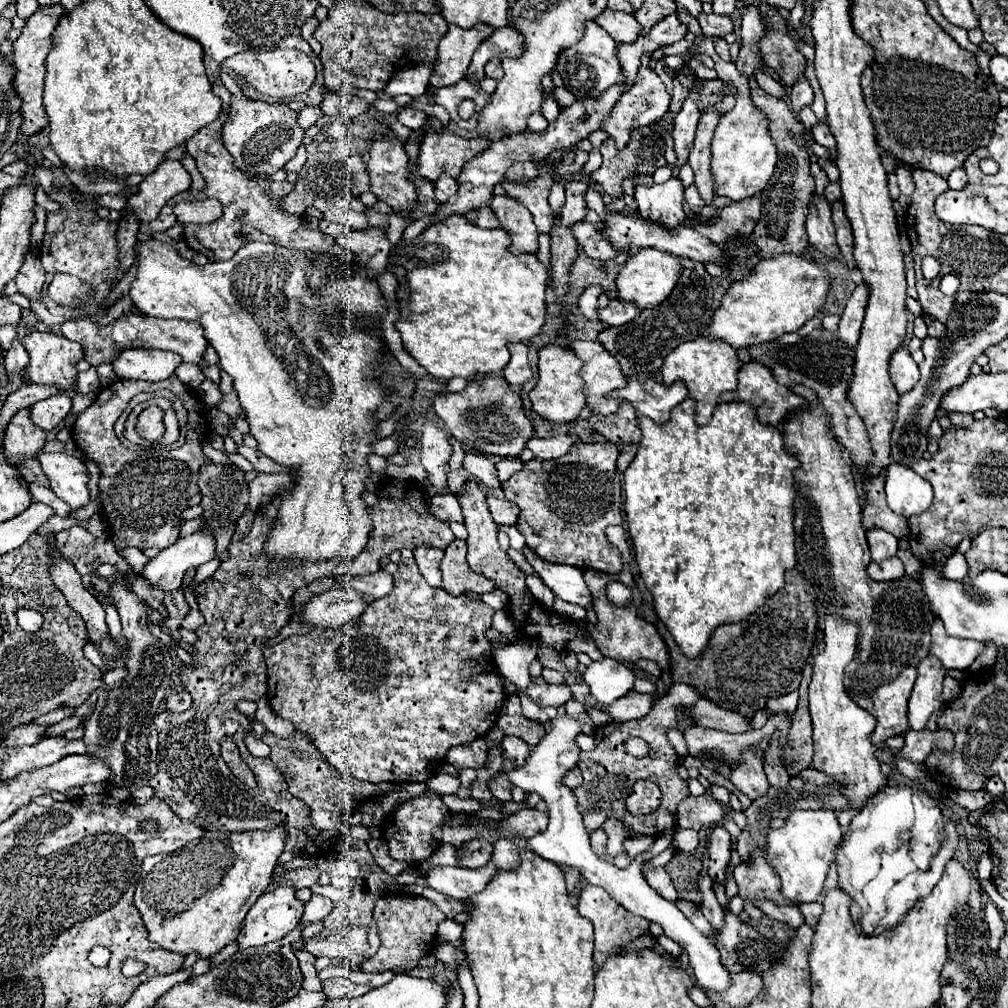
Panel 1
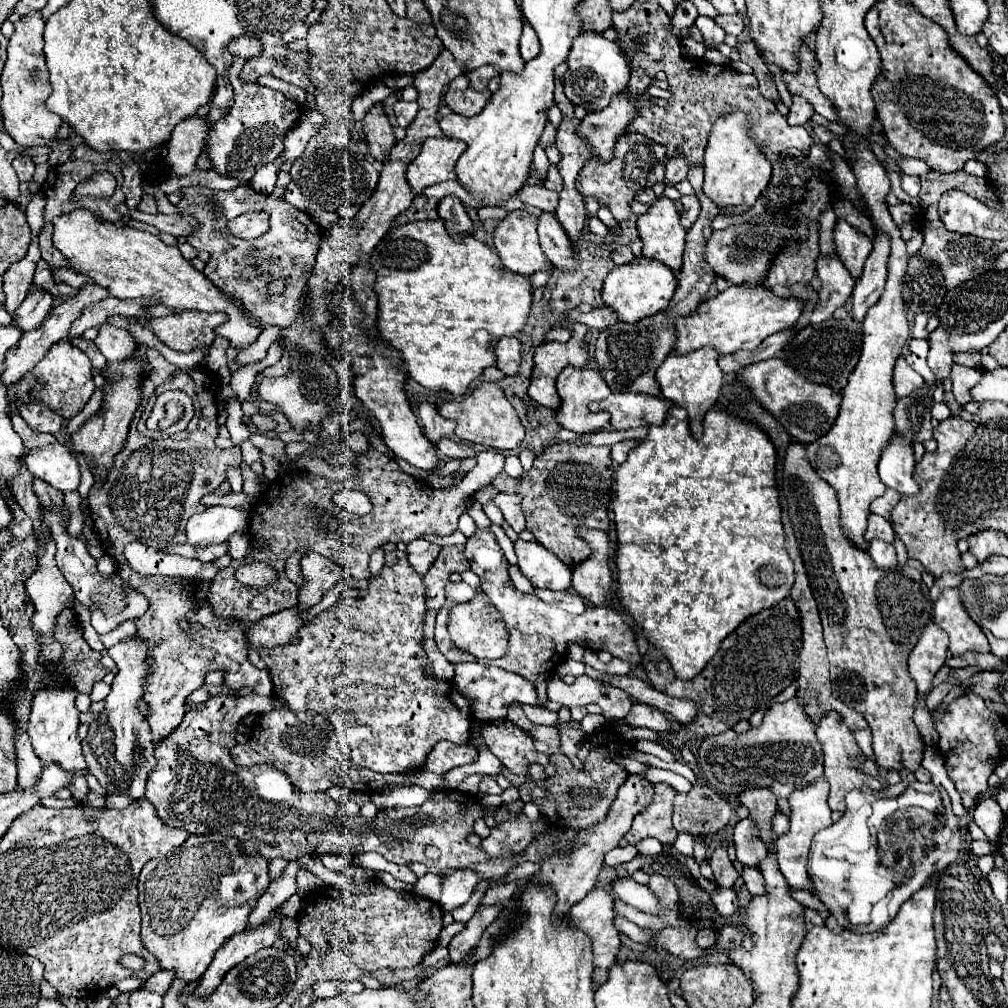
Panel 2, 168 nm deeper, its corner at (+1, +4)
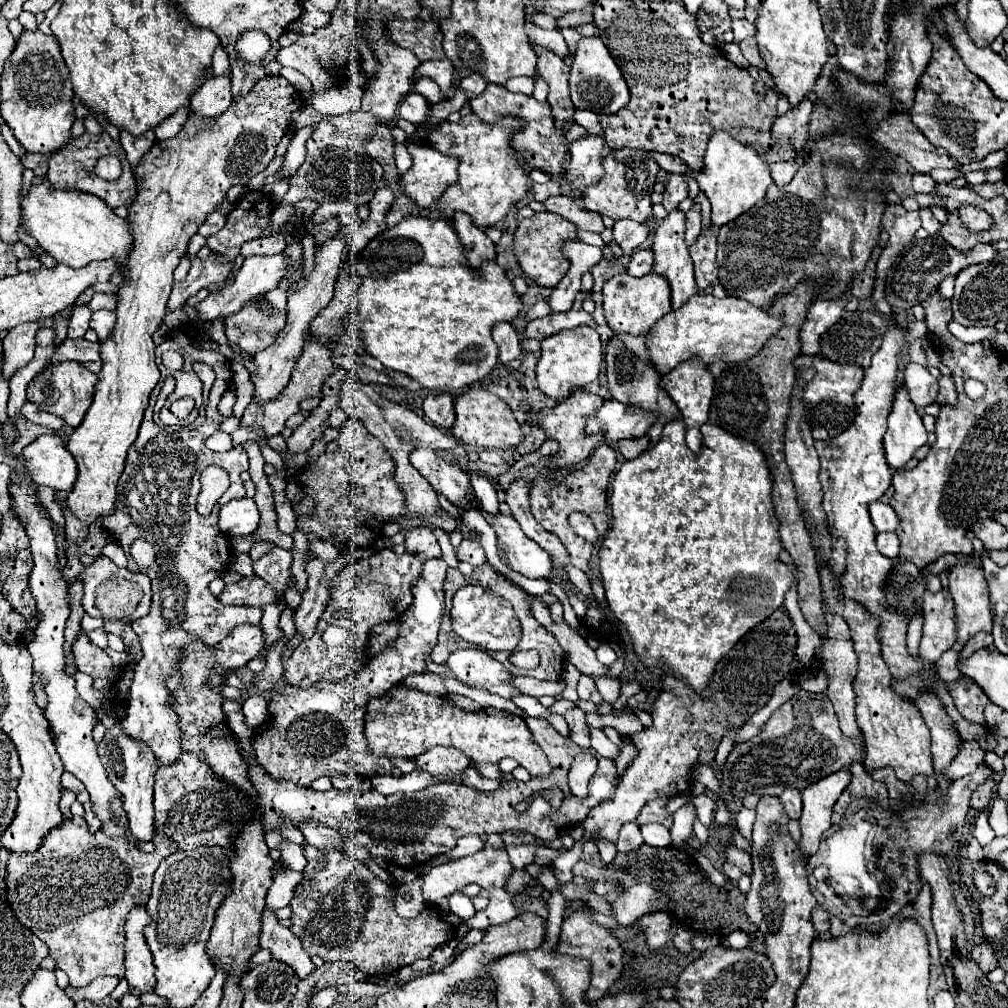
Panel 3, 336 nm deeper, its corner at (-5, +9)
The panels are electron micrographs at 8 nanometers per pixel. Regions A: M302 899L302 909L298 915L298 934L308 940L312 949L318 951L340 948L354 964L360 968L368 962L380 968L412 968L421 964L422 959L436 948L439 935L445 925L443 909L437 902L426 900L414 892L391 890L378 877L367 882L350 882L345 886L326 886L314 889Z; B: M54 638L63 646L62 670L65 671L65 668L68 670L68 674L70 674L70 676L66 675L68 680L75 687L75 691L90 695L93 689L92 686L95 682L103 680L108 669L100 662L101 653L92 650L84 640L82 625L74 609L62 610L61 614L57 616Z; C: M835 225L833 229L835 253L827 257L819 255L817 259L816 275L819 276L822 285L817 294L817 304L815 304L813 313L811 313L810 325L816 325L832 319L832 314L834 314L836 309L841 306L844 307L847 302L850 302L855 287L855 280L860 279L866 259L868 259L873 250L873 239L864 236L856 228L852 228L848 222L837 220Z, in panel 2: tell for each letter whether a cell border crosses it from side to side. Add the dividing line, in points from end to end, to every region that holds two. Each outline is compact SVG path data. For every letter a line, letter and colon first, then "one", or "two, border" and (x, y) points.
A: one
B: one
C: two, border (836, 253), (839, 261), (854, 281)

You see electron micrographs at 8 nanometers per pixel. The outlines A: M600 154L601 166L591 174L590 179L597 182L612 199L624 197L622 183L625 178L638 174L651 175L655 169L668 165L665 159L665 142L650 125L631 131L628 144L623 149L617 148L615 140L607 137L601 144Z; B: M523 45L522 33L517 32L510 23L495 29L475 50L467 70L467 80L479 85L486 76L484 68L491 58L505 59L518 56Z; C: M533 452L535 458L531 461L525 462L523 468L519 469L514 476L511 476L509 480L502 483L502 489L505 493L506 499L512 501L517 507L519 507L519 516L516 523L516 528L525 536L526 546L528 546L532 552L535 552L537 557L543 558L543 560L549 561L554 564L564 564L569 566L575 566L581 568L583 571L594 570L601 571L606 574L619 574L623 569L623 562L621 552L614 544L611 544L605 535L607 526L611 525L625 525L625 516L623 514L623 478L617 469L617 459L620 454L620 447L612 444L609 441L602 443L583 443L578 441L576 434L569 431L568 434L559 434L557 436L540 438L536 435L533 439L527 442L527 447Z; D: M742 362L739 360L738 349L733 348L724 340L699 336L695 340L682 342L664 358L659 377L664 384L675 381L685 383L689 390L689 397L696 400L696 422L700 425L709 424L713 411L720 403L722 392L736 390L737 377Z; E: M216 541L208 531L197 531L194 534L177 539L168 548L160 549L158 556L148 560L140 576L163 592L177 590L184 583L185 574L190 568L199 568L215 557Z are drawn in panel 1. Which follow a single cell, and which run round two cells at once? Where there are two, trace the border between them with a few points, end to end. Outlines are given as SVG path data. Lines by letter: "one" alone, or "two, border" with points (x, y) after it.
A: one
B: one
C: two, border (577, 440), (564, 454), (558, 457), (551, 459), (535, 458)
D: one
E: one

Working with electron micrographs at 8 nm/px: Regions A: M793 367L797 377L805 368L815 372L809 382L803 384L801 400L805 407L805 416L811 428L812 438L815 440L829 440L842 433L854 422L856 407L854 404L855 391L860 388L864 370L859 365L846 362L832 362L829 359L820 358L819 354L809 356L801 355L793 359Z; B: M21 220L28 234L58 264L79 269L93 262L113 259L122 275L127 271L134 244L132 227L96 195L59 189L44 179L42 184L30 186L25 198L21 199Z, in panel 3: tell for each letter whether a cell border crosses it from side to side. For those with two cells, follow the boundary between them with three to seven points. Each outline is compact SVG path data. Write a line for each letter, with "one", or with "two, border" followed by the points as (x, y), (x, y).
A: one
B: one

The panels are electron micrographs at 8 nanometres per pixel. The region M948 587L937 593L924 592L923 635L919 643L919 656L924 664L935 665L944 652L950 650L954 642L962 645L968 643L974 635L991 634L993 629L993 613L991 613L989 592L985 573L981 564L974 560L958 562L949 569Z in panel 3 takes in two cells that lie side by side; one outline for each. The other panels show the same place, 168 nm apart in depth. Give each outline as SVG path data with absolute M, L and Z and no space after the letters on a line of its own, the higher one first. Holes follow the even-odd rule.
M974 560L958 562L954 568L949 569L947 590L952 596L955 612L955 629L958 643L968 643L974 635L991 634L993 629L993 613L991 613L989 592L985 573L981 564Z
M946 588L937 593L927 590L921 611L923 635L919 643L919 656L924 664L935 665L957 640L952 596Z

